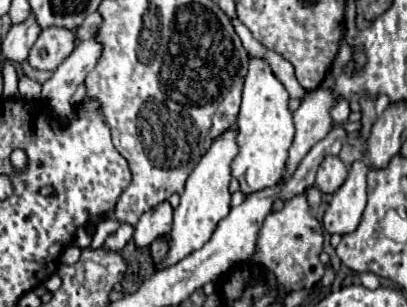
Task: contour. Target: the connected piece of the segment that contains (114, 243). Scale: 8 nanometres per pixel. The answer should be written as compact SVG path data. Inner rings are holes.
M122 223L116 233L106 239L106 249L124 249L124 245L132 239L134 227L130 223Z

